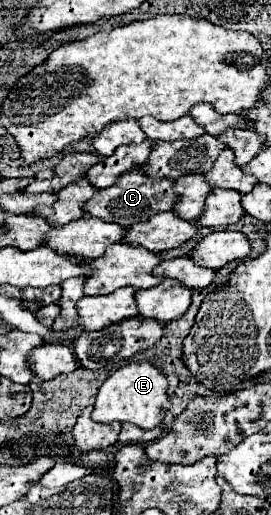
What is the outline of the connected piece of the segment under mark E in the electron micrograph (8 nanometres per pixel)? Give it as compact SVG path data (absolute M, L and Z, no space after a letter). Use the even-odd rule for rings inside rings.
M138 361L132 365L124 365L120 369L116 369L100 387L96 403L94 403L94 421L98 423L134 423L142 429L154 429L162 423L166 411L170 409L170 401L168 401L168 379L162 373L162 369L158 369L156 365L152 365L150 361Z

